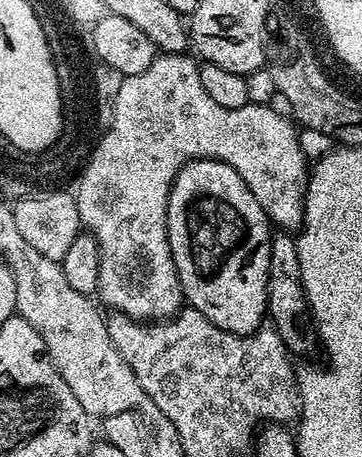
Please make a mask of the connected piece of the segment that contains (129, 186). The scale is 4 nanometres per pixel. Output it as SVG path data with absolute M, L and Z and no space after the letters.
M159 53L152 64L144 68L144 72L123 77L118 90L112 94L108 132L94 146L97 155L89 156L87 161L86 170L91 175L92 186L82 184L76 189L78 221L85 233L94 237L100 252L100 278L96 294L98 298L102 297L100 302L103 307L110 306L106 308L147 324L155 320L169 320L183 309L182 285L172 260L172 248L168 244L166 205L180 168L195 158L215 158L236 168L236 172L240 172L240 180L248 184L252 196L260 200L260 208L264 208L266 217L279 231L294 232L301 227L306 183L312 170L304 152L300 152L299 127L285 113L282 115L274 108L270 104L220 108L220 104L204 92L198 66L189 53Z

